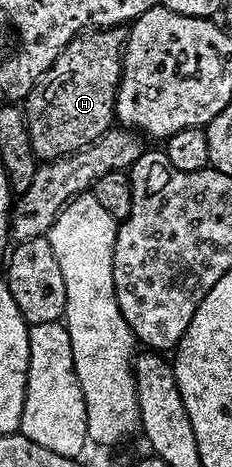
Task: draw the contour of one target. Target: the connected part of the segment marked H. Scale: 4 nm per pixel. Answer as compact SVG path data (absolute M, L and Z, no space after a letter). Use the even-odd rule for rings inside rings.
M94 28L72 39L56 56L52 68L40 76L32 92L24 99L24 113L35 159L53 162L90 146L105 130L115 125L114 101L122 75L122 51L126 48L127 31L122 28Z

